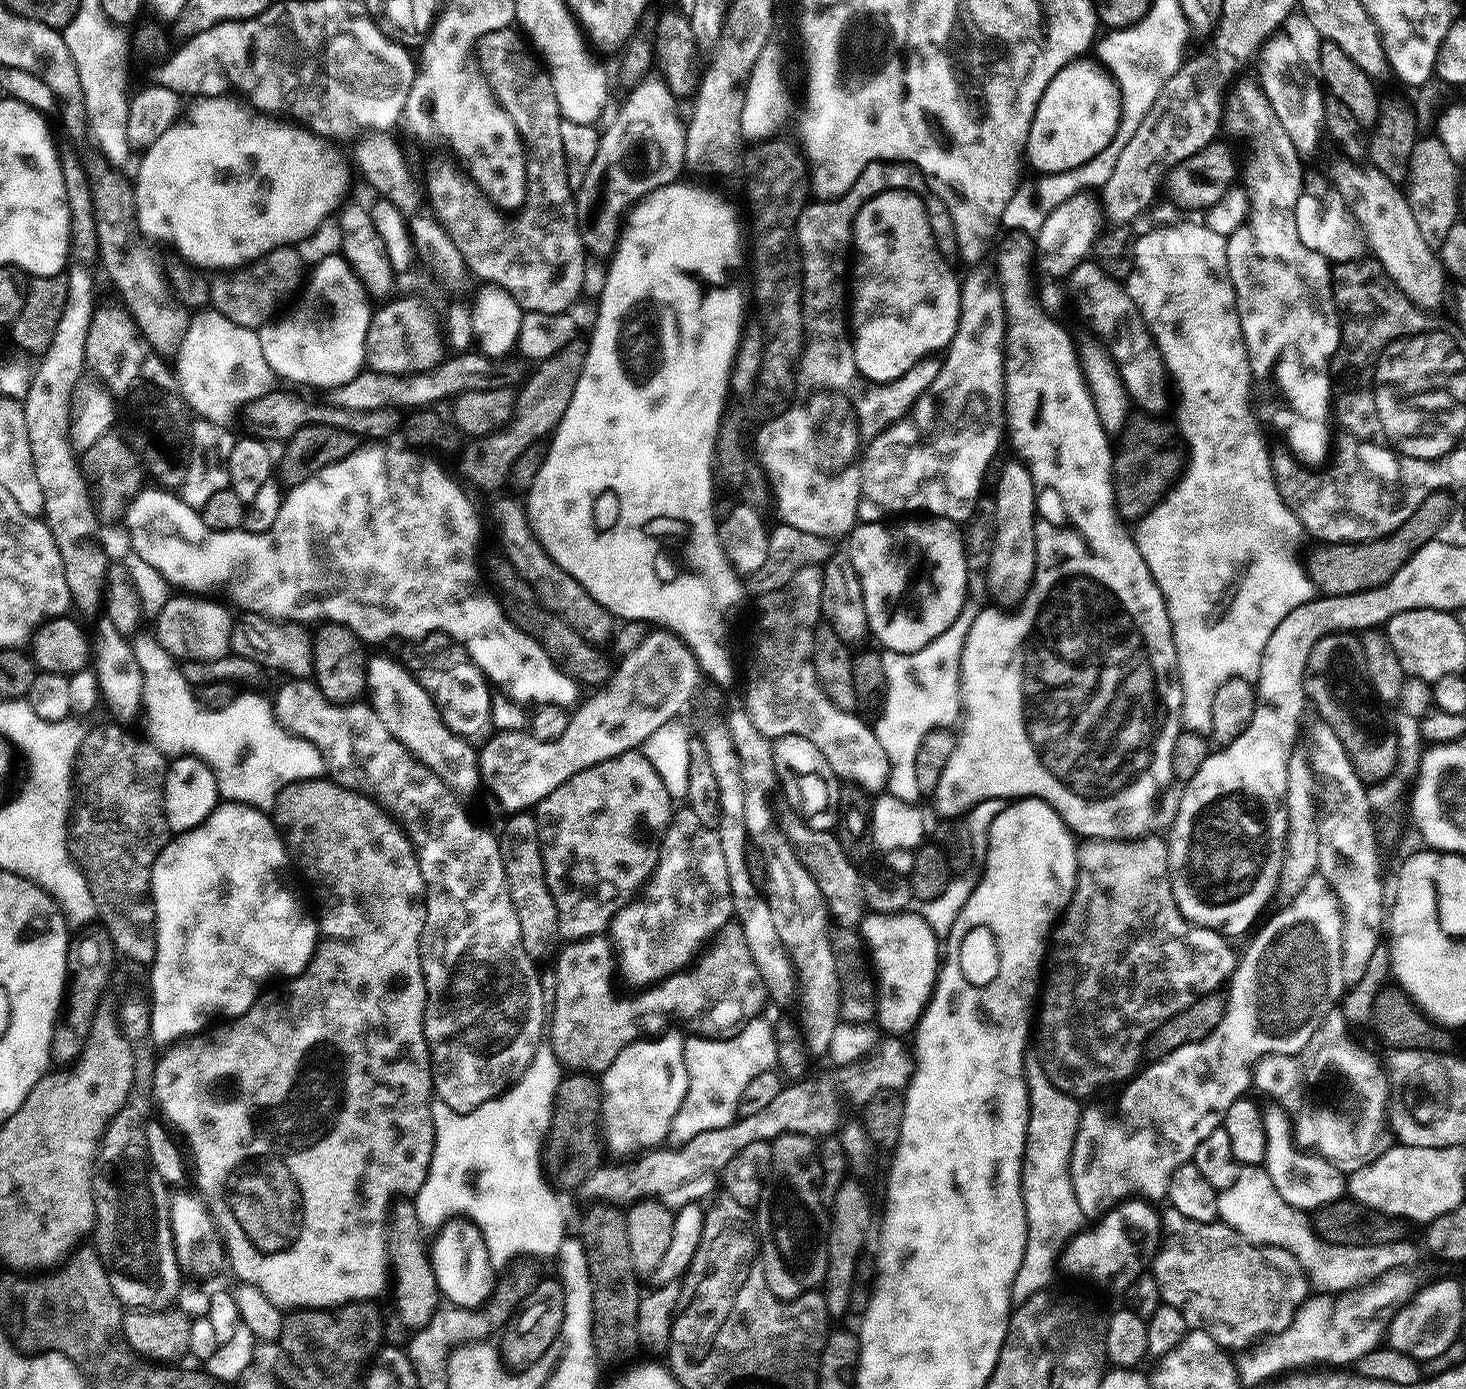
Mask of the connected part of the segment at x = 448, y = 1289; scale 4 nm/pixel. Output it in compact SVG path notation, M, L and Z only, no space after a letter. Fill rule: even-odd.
M453 1218L439 1229L438 1235L436 1245L431 1245L430 1259L441 1297L459 1308L483 1309L494 1295L494 1269L488 1261L488 1251L476 1225L466 1218Z

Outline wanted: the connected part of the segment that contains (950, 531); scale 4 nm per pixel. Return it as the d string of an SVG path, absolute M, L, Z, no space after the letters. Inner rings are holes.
M912 518L909 520L912 520L909 524L886 524L887 522L857 523L856 527L850 533L850 539L852 539L850 555L854 562L854 570L858 570L860 581L862 582L868 627L871 635L873 637L876 635L885 644L883 647L889 652L913 652L914 650L922 650L922 646L926 646L934 638L938 638L938 634L942 634L954 623L958 618L958 614L964 608L964 601L970 592L970 583L968 584L968 575L970 575L970 569L968 567L969 557L966 555L965 541L961 539L961 529L959 532L956 529L959 527L955 523L939 518Z

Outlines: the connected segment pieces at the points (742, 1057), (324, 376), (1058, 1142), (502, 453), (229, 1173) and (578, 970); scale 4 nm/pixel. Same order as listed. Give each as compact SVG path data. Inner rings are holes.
M761 1018L747 1021L735 1034L723 1038L709 1038L692 1034L684 1041L684 1061L688 1075L686 1098L678 1114L670 1122L667 1143L679 1146L706 1134L706 1130L718 1130L737 1119L739 1099L751 1081L777 1063L777 1040L773 1025Z
M343 255L327 256L311 272L306 292L288 318L279 325L261 325L257 336L263 357L277 377L331 390L352 381L363 369L367 359L364 343L372 317L362 300L359 277Z
M1039 1062L1027 1063L1025 1075L1028 1082L1028 1106L1036 1104L1036 1112L1030 1108L1028 1110L1028 1133L1024 1143L1024 1162L1020 1169L1020 1193L1024 1199L1028 1237L1022 1266L1018 1266L1012 1283L1012 1303L1016 1306L1025 1304L1036 1292L1045 1291L1049 1287L1058 1255L1063 1251L1065 1243L1081 1231L1086 1220L1084 1211L1078 1206L1072 1175L1068 1169L1082 1111L1081 1101L1058 1090Z
M569 346L535 365L536 380L528 378L519 385L511 420L479 441L484 448L484 464L478 464L476 460L472 460L466 465L467 475L476 488L502 487L504 479L507 481L512 475L512 467L514 462L518 462L518 454L522 454L526 446L551 437L560 425L561 418L566 414L566 406L570 404L574 386L585 364L585 353L581 349L579 352L576 346ZM477 466L480 467L480 476L472 476Z
M317 778L314 780L304 780L301 784L293 785L283 797L282 808L283 804L285 828L283 828L283 831L286 833L291 847L295 851L296 848L300 851L300 856L304 859L304 864L308 867L308 872L312 875L313 882L316 883L316 892L320 895L320 916L318 915L318 932L320 937L316 946L316 955L312 957L311 962L305 966L300 975L293 976L287 981L288 989L281 996L272 994L270 995L270 1002L266 1002L266 1050L260 1050L258 1048L256 1052L260 1056L254 1056L252 1054L254 1052L254 1044L250 1048L250 1018L252 1018L252 1011L246 1010L246 1014L233 1019L229 1023L232 1025L225 1030L224 1036L218 1037L216 1041L208 1040L203 1044L200 1038L192 1038L187 1042L180 1042L175 1046L169 1047L165 1051L168 1053L165 1054L162 1062L160 1060L155 1065L155 1076L151 1086L151 1095L160 1103L160 1112L165 1117L160 1116L176 1132L178 1130L184 1135L184 1140L188 1143L189 1150L192 1151L192 1162L190 1158L190 1164L192 1168L193 1166L196 1167L196 1184L200 1187L200 1191L198 1191L199 1195L207 1205L209 1213L214 1217L214 1224L218 1229L219 1235L221 1236L228 1232L229 1239L226 1248L228 1248L228 1256L232 1262L232 1272L238 1276L236 1278L245 1284L258 1286L258 1290L262 1290L262 1294L266 1294L266 1298L270 1298L270 1302L274 1302L274 1306L278 1306L282 1310L295 1310L297 1308L339 1308L341 1304L375 1301L377 1299L375 1296L387 1284L389 1287L390 1265L388 1262L386 1221L390 1216L390 1205L393 1203L394 1198L408 1198L419 1192L425 1178L428 1177L428 1169L432 1167L432 1151L436 1145L436 1131L434 1130L434 1122L432 1121L432 1102L434 1099L434 1089L432 1087L432 1054L428 1050L428 1043L424 1037L424 1017L429 1011L428 991L426 990L426 982L424 981L424 962L422 959L422 941L424 938L424 875L420 869L420 857L417 849L414 847L413 841L412 844L408 841L407 834L387 816L389 813L383 807L380 809L376 805L379 803L373 797L366 796L363 792L356 792L352 788L344 788L331 778ZM234 1046L238 1046L240 1054L234 1054Z
M603 935L589 936L586 940L575 940L563 945L565 948L561 950L560 957L556 960L554 971L556 973L556 991L554 999L550 1004L550 1043L552 1045L552 1053L559 1058L561 1065L565 1069L575 1070L578 1072L586 1072L589 1074L602 1074L610 1066L610 1062L614 1062L614 1058L618 1058L618 1054L622 1054L622 1050L626 1050L626 1046L630 1046L636 1040L641 1038L652 1038L657 1034L663 1033L665 1030L660 1026L660 1020L664 1020L664 1016L648 1016L648 1004L644 1004L644 1000L640 1000L640 1004L628 1004L624 994L617 994L616 988L612 985L612 964L614 968L614 948L611 943Z

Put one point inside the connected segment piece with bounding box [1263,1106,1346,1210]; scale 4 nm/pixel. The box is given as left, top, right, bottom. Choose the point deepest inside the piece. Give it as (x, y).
(1306, 1181)

